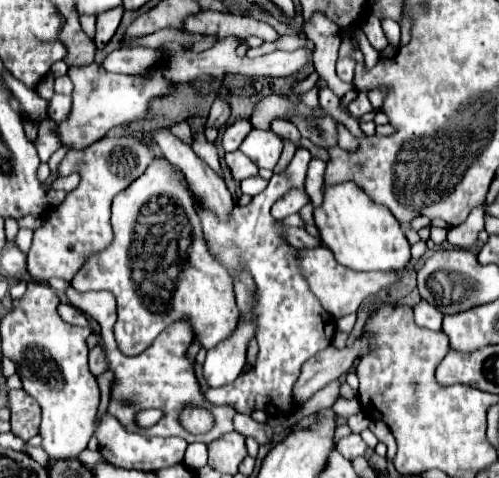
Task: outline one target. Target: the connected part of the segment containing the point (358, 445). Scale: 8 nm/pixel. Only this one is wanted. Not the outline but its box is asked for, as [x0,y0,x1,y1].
[335,433,367,461]

